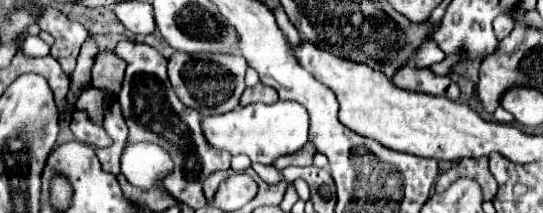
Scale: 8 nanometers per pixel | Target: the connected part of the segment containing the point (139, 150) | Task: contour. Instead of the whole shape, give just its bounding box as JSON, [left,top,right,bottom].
[120,142,174,188]

